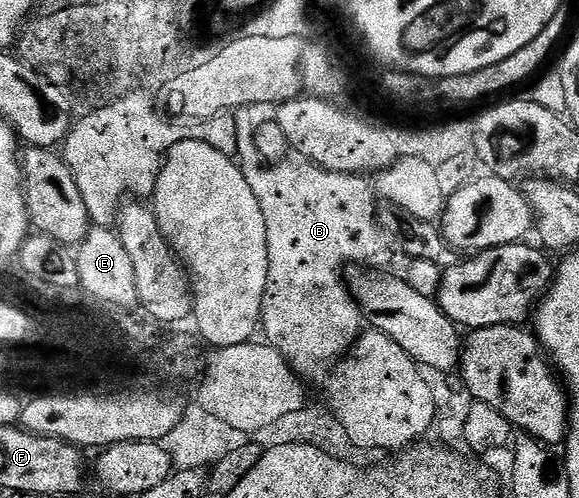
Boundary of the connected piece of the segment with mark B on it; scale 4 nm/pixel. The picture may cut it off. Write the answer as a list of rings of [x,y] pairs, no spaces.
[[[250,106],[237,108],[233,111],[236,119],[236,158],[243,175],[247,179],[247,183],[251,187],[251,191],[255,191],[255,199],[259,199],[259,207],[263,211],[263,223],[267,223],[267,255],[269,256],[269,282],[265,288],[263,295],[263,303],[261,304],[261,323],[260,328],[265,329],[264,340],[271,344],[281,352],[289,361],[290,365],[297,370],[298,374],[313,377],[320,371],[324,365],[332,366],[341,360],[350,349],[357,343],[358,337],[363,332],[361,320],[363,314],[361,306],[353,300],[352,292],[347,284],[346,278],[341,278],[341,272],[344,271],[345,265],[349,265],[352,261],[358,261],[361,267],[381,267],[385,260],[389,257],[389,245],[385,242],[385,237],[381,234],[381,225],[377,222],[377,203],[379,197],[374,190],[374,186],[370,184],[364,176],[356,173],[332,173],[323,167],[319,167],[311,159],[300,155],[290,155],[281,161],[272,163],[266,162],[256,146],[255,131],[257,130],[257,118],[255,119],[254,110]]]

